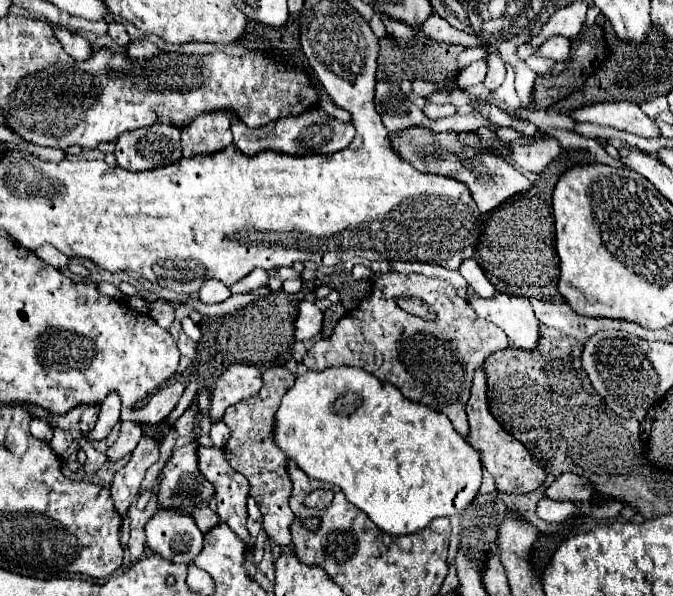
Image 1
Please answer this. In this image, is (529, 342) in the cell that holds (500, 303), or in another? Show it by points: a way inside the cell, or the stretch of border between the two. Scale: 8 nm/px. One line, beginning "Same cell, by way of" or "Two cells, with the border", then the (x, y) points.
Same cell, by way of (520, 323)

